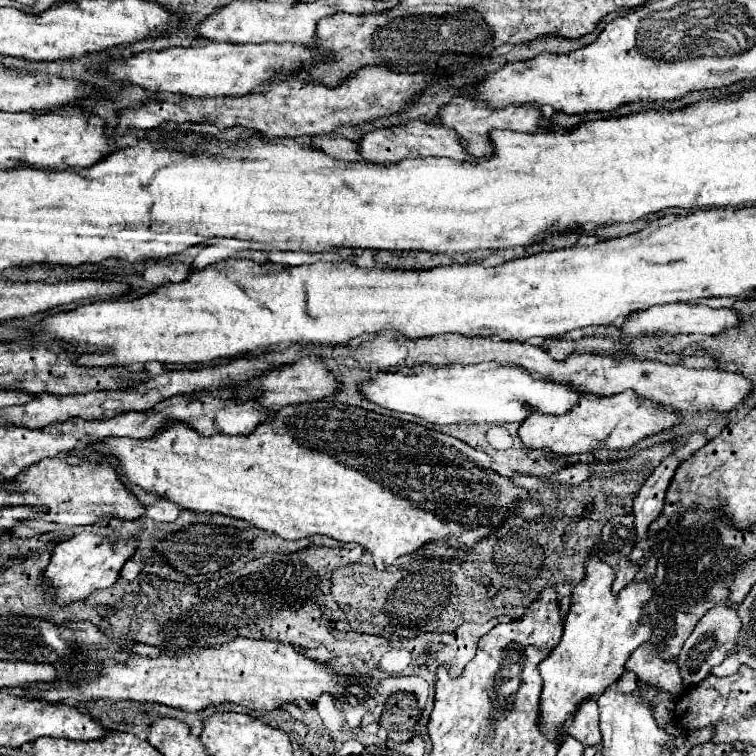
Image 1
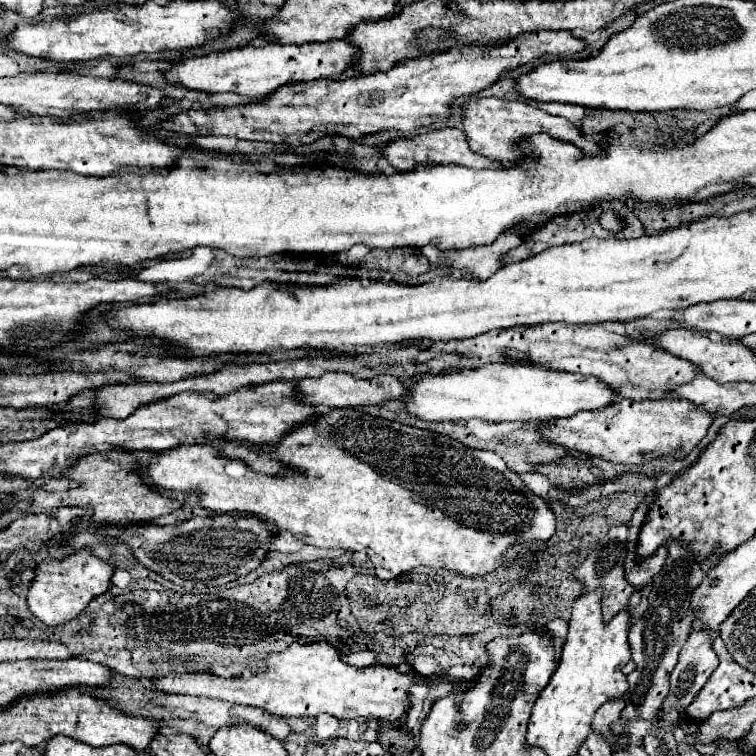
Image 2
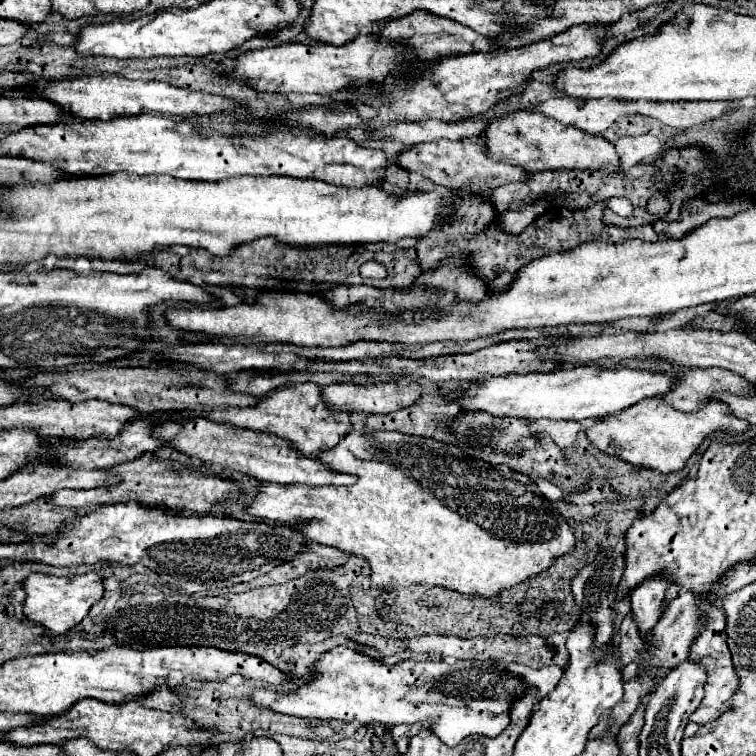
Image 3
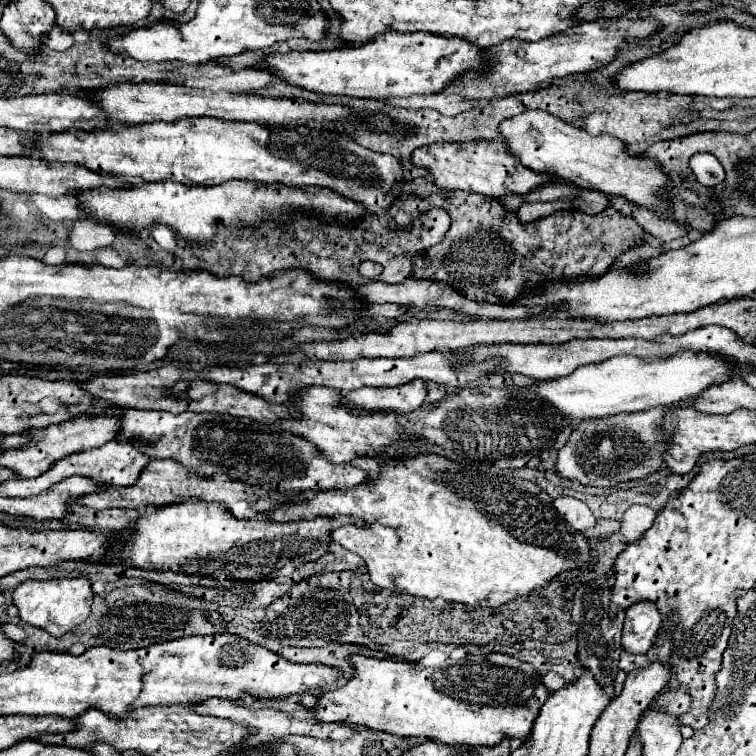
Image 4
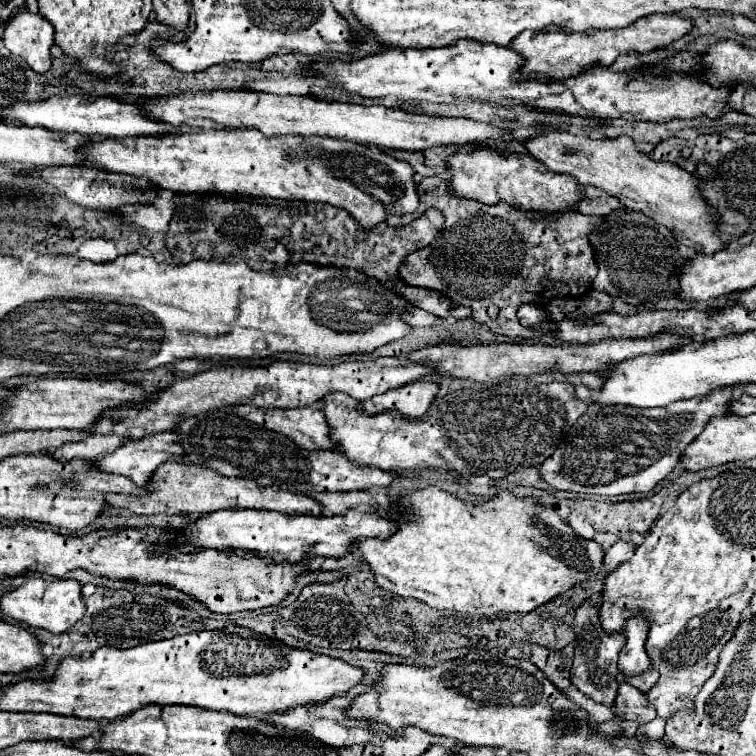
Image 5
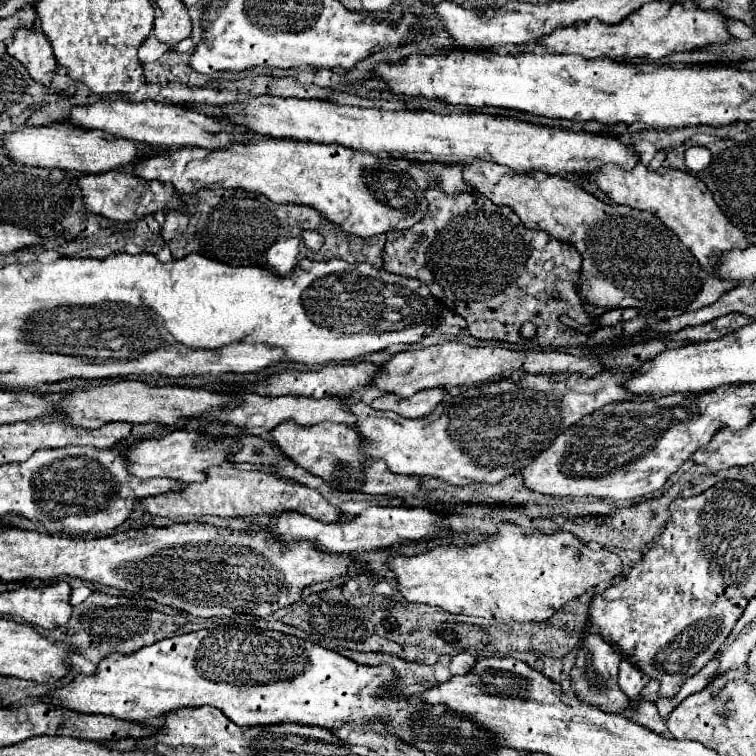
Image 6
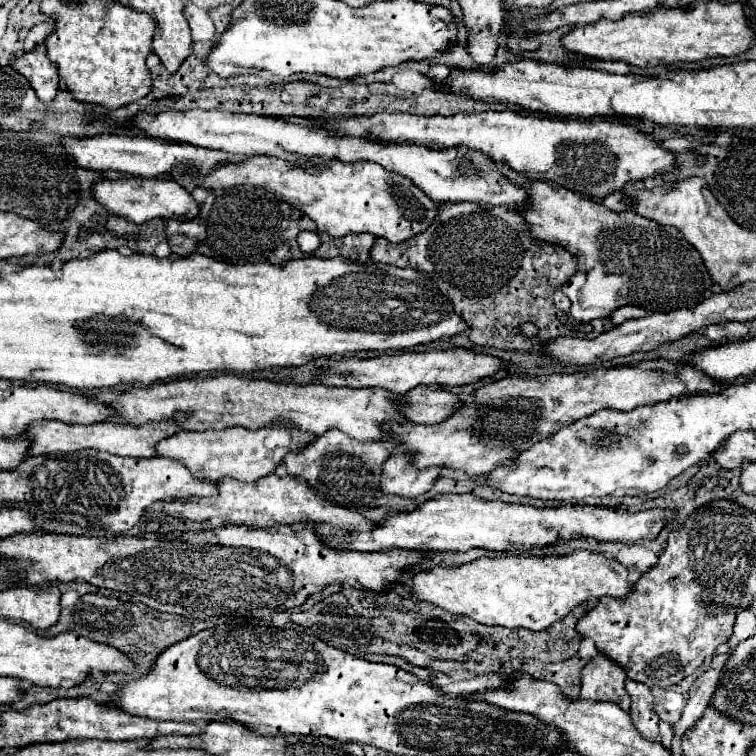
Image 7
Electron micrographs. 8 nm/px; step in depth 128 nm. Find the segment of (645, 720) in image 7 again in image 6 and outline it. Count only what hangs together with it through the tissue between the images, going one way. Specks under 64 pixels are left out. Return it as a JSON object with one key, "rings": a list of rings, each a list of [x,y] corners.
{"rings":[[[622,658],[620,674],[618,674],[618,686],[630,698],[632,704],[636,704],[642,698],[640,692],[648,682],[650,682],[650,678],[644,676],[644,672],[640,672],[638,668],[634,668],[634,664],[630,664],[626,658]]]}

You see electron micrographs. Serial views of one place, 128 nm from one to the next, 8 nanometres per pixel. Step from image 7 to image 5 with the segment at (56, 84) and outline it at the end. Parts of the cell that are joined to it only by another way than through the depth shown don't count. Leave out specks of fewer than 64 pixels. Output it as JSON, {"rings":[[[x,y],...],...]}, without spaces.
{"rings":[[[22,8],[20,14],[8,22],[2,42],[12,54],[22,56],[34,72],[44,74],[50,70],[54,28],[40,14],[30,14],[26,8]]]}

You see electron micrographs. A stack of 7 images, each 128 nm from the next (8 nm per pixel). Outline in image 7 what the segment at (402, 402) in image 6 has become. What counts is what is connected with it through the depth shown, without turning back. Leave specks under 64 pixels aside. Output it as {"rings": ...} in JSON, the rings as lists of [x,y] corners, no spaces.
{"rings":[[[432,386],[412,388],[404,400],[408,406],[402,408],[402,414],[416,424],[440,424],[460,408],[460,398],[456,394]]]}

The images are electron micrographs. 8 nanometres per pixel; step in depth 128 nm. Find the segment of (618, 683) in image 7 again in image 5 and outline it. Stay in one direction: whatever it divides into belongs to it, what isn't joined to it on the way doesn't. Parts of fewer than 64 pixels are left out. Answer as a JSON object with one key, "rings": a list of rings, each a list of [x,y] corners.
{"rings":[[[584,602],[574,618],[574,632],[576,632],[576,652],[574,662],[570,668],[570,682],[588,698],[608,708],[614,706],[614,698],[618,692],[618,654],[624,646],[624,634],[606,634],[600,626],[598,606]]]}

